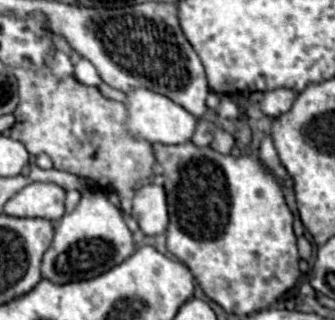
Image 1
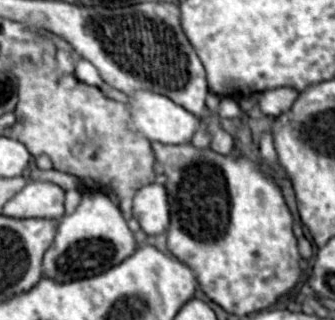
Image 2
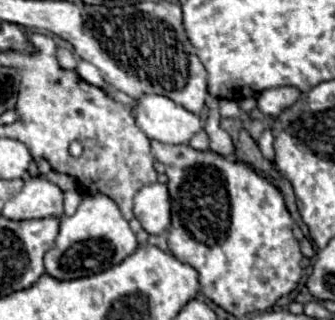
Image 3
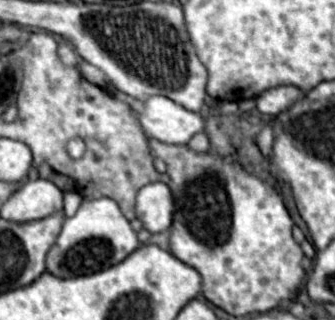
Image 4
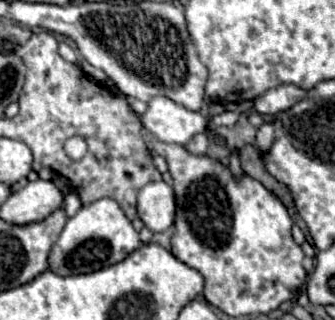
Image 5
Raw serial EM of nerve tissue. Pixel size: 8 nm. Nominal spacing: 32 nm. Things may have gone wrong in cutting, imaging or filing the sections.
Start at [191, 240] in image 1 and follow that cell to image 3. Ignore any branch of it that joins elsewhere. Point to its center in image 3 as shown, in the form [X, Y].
[231, 227]

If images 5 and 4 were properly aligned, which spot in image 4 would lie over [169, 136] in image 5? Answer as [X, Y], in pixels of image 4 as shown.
[169, 136]

